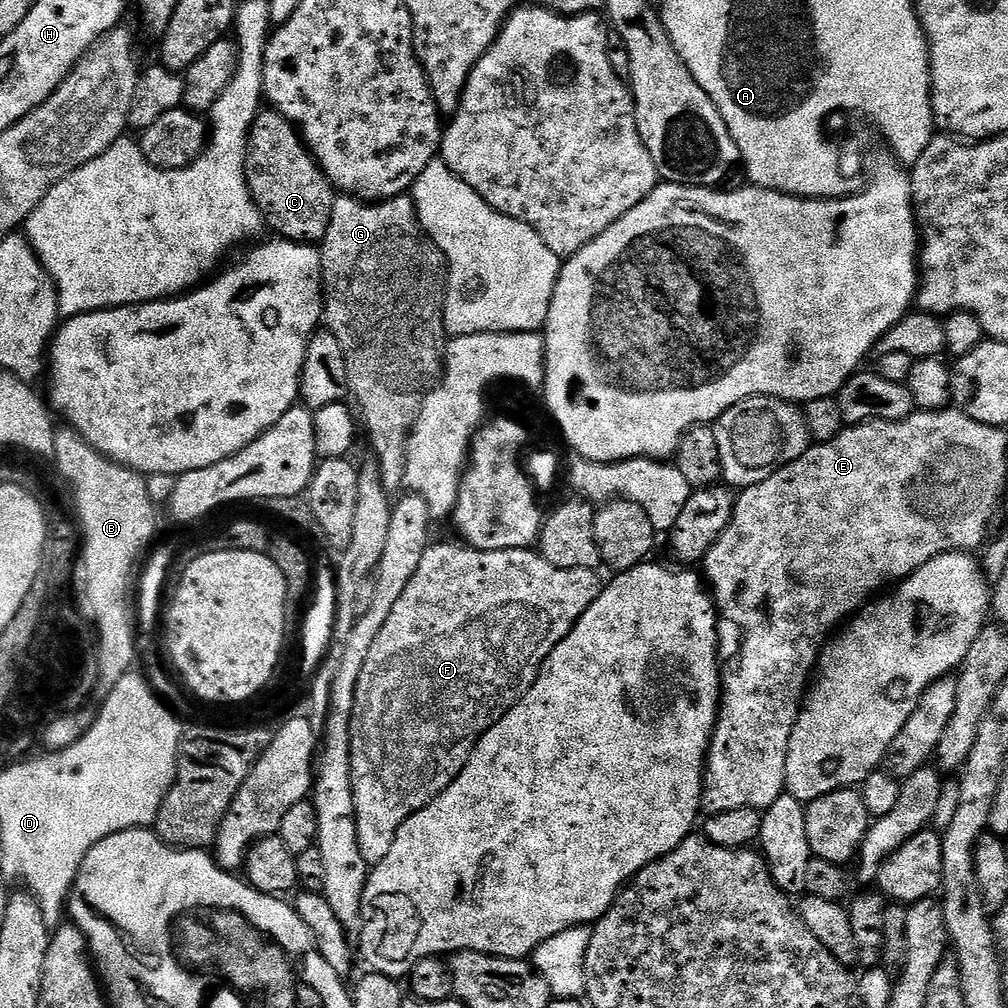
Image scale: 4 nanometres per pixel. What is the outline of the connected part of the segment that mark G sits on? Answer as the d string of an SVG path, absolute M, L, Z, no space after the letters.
M347 194L337 195L332 204L330 226L318 251L320 272L324 276L322 320L327 331L338 338L338 346L342 346L351 399L356 399L355 407L362 417L363 431L364 428L368 431L371 455L380 468L384 489L392 494L404 483L408 437L416 425L420 403L441 379L444 370L444 296L448 292L444 255L420 227L416 204L408 194L379 202L365 202Z

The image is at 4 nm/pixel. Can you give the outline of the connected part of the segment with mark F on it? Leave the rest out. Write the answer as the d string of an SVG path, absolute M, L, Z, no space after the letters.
M429 543L422 554L422 562L418 562L418 570L410 578L406 590L402 590L402 598L394 602L394 610L390 610L390 618L386 618L386 626L374 638L374 646L370 646L370 654L366 654L366 662L362 665L362 674L358 674L358 688L354 694L354 712L350 722L350 766L352 767L352 785L354 786L354 814L358 830L358 850L362 858L370 866L378 865L386 854L390 854L390 846L394 846L396 831L422 806L426 806L466 766L468 756L480 741L481 735L492 728L513 708L530 690L530 686L538 678L540 668L546 658L570 634L570 630L590 610L590 606L598 598L602 587L601 573L595 568L582 570L562 570L540 555L532 548L518 550L478 550L469 548L463 543L436 544Z

